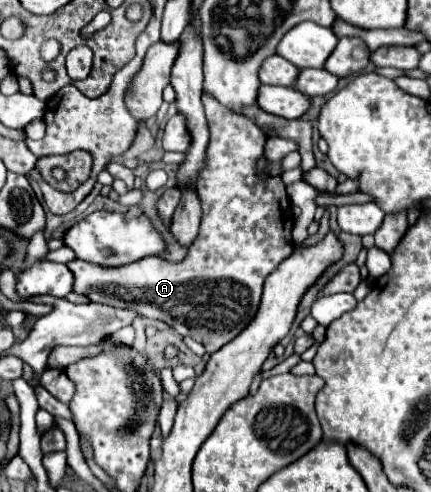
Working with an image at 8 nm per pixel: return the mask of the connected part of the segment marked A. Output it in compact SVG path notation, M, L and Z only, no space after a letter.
M203 93L201 97L203 101L203 109L205 109L205 117L207 117L207 123L209 123L209 131L211 131L211 139L209 139L209 147L207 147L207 159L205 159L205 165L203 169L199 171L199 179L197 179L197 193L199 193L199 199L201 199L201 207L203 207L203 217L201 217L201 227L199 227L199 235L197 239L193 241L193 245L189 247L189 255L185 257L185 261L173 265L161 257L151 257L151 259L141 259L139 263L131 263L127 267L95 267L93 263L87 263L87 261L71 261L69 267L71 267L71 273L75 275L75 287L73 291L75 293L83 293L87 295L91 301L95 303L107 303L107 305L115 305L115 307L131 307L139 313L143 313L147 319L157 319L157 321L163 321L167 323L169 327L173 327L179 335L189 335L191 339L199 341L205 345L207 353L215 353L219 347L223 347L223 343L229 343L235 335L239 335L239 331L255 317L255 311L259 307L259 301L261 301L261 289L263 289L263 283L267 279L269 273L273 273L279 263L283 259L287 259L287 255L293 253L293 241L291 241L291 209L289 209L289 199L287 199L287 191L285 191L285 185L281 179L255 179L255 159L259 155L263 155L263 145L265 145L265 135L263 131L247 117L239 115L239 113L233 113L229 111L227 107L223 107L213 95L209 93Z

